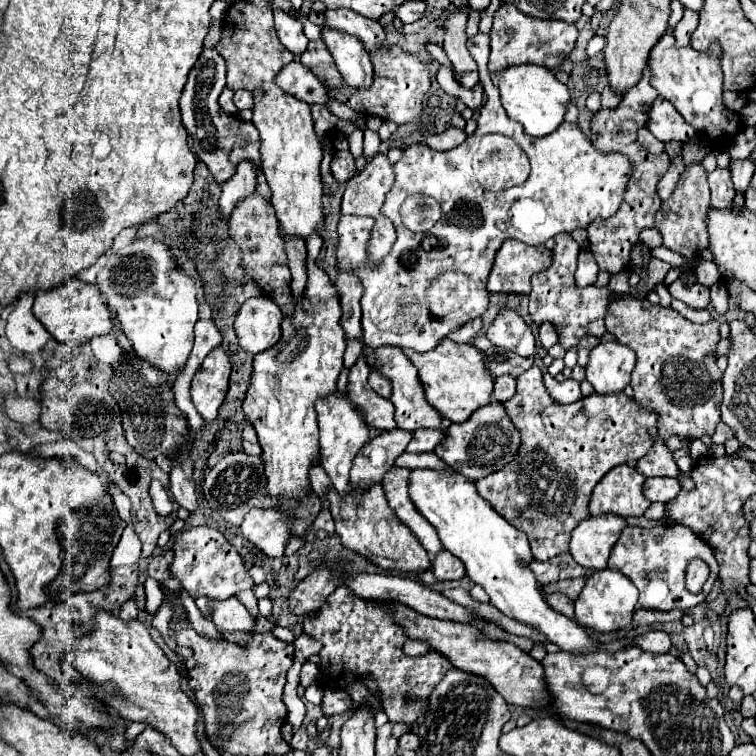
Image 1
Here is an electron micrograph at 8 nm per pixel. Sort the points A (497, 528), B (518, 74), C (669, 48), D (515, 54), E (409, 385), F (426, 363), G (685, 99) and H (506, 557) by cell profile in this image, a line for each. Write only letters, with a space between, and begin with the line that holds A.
A H
B
C G
D
E
F

